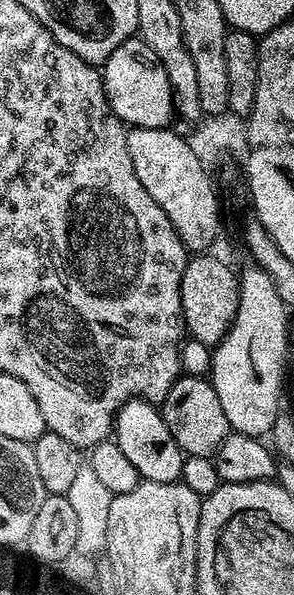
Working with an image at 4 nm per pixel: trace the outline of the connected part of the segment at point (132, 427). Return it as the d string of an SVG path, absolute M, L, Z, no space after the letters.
M133 398L121 405L117 420L113 423L112 437L117 446L123 448L127 460L135 464L142 479L147 482L175 482L180 479L181 469L186 455L181 453L179 444L175 444L175 436L171 436L171 428L167 428L165 418L160 409L144 398Z

